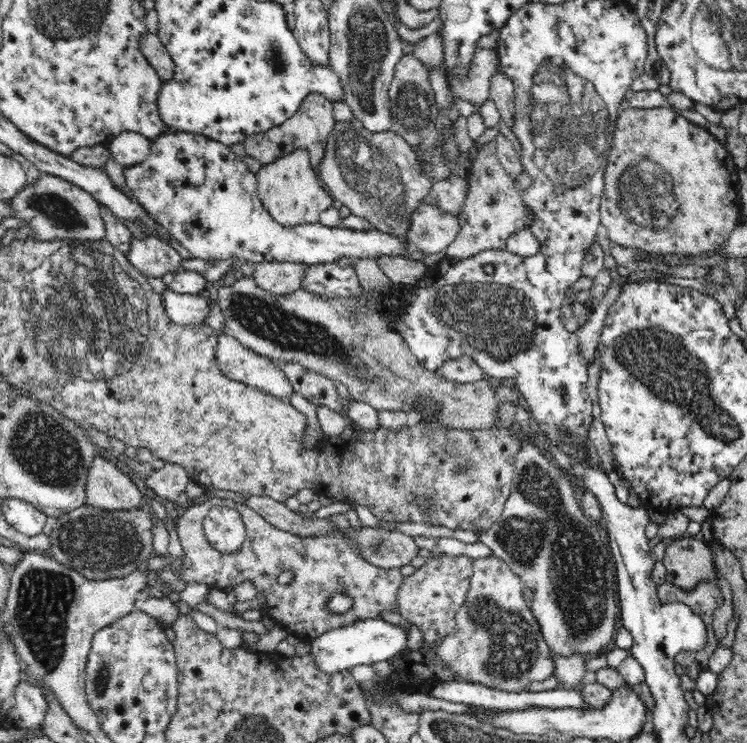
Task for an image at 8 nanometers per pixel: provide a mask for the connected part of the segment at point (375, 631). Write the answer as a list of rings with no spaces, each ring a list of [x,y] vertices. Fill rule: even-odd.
[[[368,619],[354,624],[336,628],[320,634],[310,640],[309,654],[314,657],[318,669],[326,675],[350,670],[360,664],[373,664],[388,661],[406,647],[406,633],[404,629],[384,622],[384,619]]]

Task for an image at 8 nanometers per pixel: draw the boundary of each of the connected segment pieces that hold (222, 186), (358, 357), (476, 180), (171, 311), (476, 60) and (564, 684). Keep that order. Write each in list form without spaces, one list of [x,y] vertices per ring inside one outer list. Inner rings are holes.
[[[167,131],[151,141],[151,151],[144,162],[124,169],[126,187],[135,195],[140,206],[156,224],[167,234],[176,239],[180,246],[190,252],[194,258],[217,262],[234,258],[240,263],[250,261],[262,262],[304,262],[334,263],[341,256],[355,261],[357,259],[374,259],[378,257],[404,257],[409,259],[416,248],[404,237],[397,237],[380,232],[378,229],[350,230],[346,227],[326,227],[322,223],[282,227],[268,211],[264,209],[257,193],[257,174],[252,173],[236,155],[230,146],[212,140],[203,134],[182,131]]]
[[[253,275],[230,279],[224,286],[217,286],[218,301],[224,315],[223,332],[242,342],[244,347],[268,357],[278,364],[296,363],[298,366],[323,374],[334,383],[348,387],[351,400],[364,402],[376,410],[410,412],[419,399],[434,399],[441,405],[439,422],[456,430],[488,430],[497,427],[500,418],[498,407],[502,401],[488,378],[472,383],[458,383],[446,380],[439,370],[427,370],[412,354],[406,341],[393,330],[391,323],[374,311],[366,311],[366,305],[356,308],[356,302],[344,296],[326,296],[300,288],[292,294],[272,294],[256,284]]]
[[[494,142],[477,151],[467,181],[470,194],[466,195],[462,210],[456,216],[459,229],[455,239],[444,250],[450,259],[470,258],[485,250],[504,250],[506,240],[528,226],[518,185],[499,161]]]
[[[166,287],[161,297],[166,314],[176,324],[183,326],[202,324],[208,317],[208,301],[205,293],[182,294]]]
[[[478,49],[475,52],[469,75],[449,82],[451,93],[457,98],[482,106],[490,100],[491,78],[498,70],[498,56],[494,49]]]
[[[574,650],[568,656],[561,654],[550,654],[554,663],[552,675],[557,679],[557,688],[581,690],[588,684],[584,683],[586,678],[586,663],[590,654]]]

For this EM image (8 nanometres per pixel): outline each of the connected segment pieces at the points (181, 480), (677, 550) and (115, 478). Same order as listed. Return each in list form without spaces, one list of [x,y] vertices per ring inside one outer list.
[[[166,463],[160,470],[155,470],[154,473],[147,476],[145,483],[158,496],[166,499],[167,502],[174,503],[178,500],[178,496],[186,490],[191,480],[182,466]]]
[[[694,537],[676,538],[666,546],[663,564],[667,570],[666,581],[682,590],[692,590],[700,580],[715,580],[710,545]]]
[[[96,456],[88,472],[87,504],[104,510],[127,510],[142,507],[143,497],[132,480],[109,462]]]

